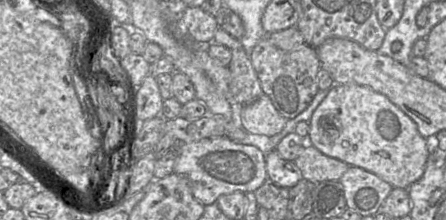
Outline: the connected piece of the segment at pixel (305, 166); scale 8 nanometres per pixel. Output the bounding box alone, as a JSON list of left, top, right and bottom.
[294,142,349,183]

